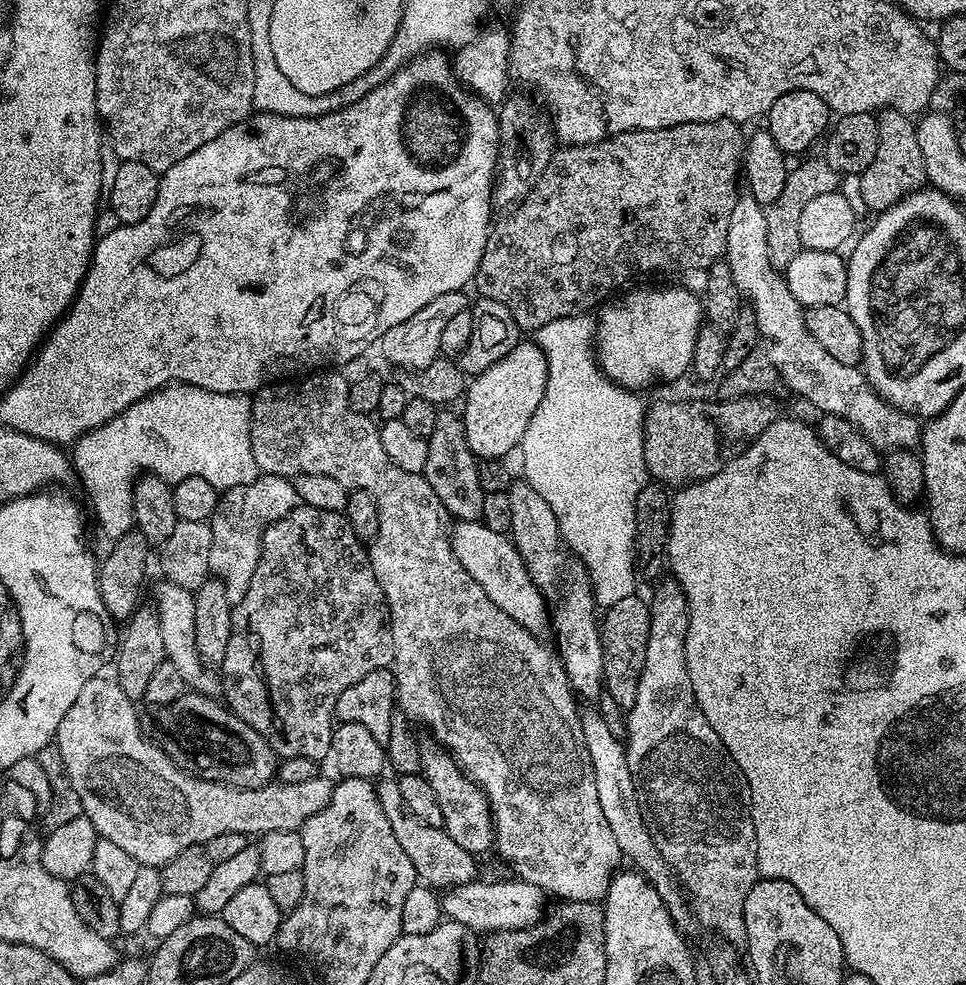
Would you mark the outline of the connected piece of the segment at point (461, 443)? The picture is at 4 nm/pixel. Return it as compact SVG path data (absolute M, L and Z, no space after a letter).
M452 410L437 411L434 422L434 434L426 437L426 466L422 475L430 482L430 490L438 494L441 509L452 518L479 518L482 514L484 487L480 481L480 464L478 457L470 450L466 442L464 421Z

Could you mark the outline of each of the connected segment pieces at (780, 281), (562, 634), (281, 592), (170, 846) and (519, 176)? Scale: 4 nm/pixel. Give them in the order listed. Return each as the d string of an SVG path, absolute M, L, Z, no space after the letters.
M744 194L737 199L732 221L730 222L724 256L730 266L730 274L734 278L741 297L747 301L754 314L757 315L757 326L760 328L761 337L772 343L770 355L774 366L780 372L781 381L786 385L786 388L788 384L790 391L797 392L804 400L809 400L817 408L817 413L846 418L846 422L850 422L855 428L862 430L862 434L866 434L866 438L870 438L870 442L875 448L881 450L915 449L919 445L922 435L921 421L910 415L909 412L903 412L901 408L896 408L890 402L883 400L873 390L868 377L864 375L859 367L846 366L842 362L838 362L838 358L833 358L814 339L814 334L810 334L810 330L806 330L804 308L798 302L798 298L794 298L794 294L790 294L790 286L784 281L783 275L778 269L770 262L770 254L766 246L766 218L764 213L765 209L754 197Z
M523 478L513 479L507 491L510 498L510 539L518 550L530 578L536 583L536 588L544 596L544 603L548 605L550 613L550 632L556 635L555 651L558 653L568 679L572 681L572 691L577 697L592 702L600 696L604 687L604 667L602 666L602 642L600 641L600 625L598 623L598 605L596 594L592 590L592 579L588 577L588 567L570 551L567 546L562 546L558 518L554 510L550 510L550 502L534 490L528 481Z
M300 504L294 510L290 510L286 518L278 518L278 522L271 524L264 531L264 537L260 543L260 557L258 566L254 566L254 578L250 578L250 586L242 602L235 604L232 609L230 643L226 646L224 660L218 665L222 673L222 696L230 711L239 720L250 725L255 732L262 734L265 742L276 751L277 757L301 756L317 762L327 761L332 750L332 730L338 694L354 686L354 682L366 678L366 674L379 668L388 668L393 658L394 634L388 603L382 594L382 586L378 586L378 578L374 578L372 563L368 560L368 548L356 537L344 513L318 510L309 504Z
M97 674L74 698L74 706L66 710L66 718L58 726L54 743L64 763L66 774L84 807L83 815L96 828L97 837L122 846L130 858L140 865L162 866L195 844L203 845L217 834L243 832L263 834L274 830L295 832L306 818L318 814L330 802L333 781L324 774L310 778L310 782L297 782L294 786L273 782L261 788L231 788L213 780L201 780L191 772L183 772L147 735L140 733L137 705L116 684L115 679Z
M516 96L513 100L505 99L498 108L500 157L496 160L496 178L492 189L492 202L497 209L511 210L523 202L530 190L534 190L538 178L542 178L542 170L546 170L553 152L558 148L549 117L536 109L537 101L533 100L528 96Z

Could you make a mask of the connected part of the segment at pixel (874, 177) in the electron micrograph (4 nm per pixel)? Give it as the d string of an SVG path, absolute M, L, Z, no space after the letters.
M885 108L876 116L878 122L878 154L874 154L874 162L859 173L862 182L862 194L866 198L869 209L879 214L896 204L911 192L917 192L928 184L926 162L922 162L922 149L918 146L918 134L913 117L893 108Z

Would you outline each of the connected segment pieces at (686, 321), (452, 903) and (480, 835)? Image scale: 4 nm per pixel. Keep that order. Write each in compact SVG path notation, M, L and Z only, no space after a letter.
M685 288L634 290L615 304L614 316L599 317L597 363L609 380L629 390L641 390L651 384L668 384L691 369L704 309L701 297Z
M480 878L469 884L447 889L442 896L443 915L468 928L472 934L491 934L502 930L522 930L534 926L546 911L546 894L538 886L519 878L483 884Z
M424 742L420 745L422 754L422 775L437 795L438 808L442 810L443 829L462 846L462 850L473 854L481 854L494 844L494 829L492 826L492 808L480 785L472 783L464 775L464 769L456 763L451 752L440 747L435 742Z

